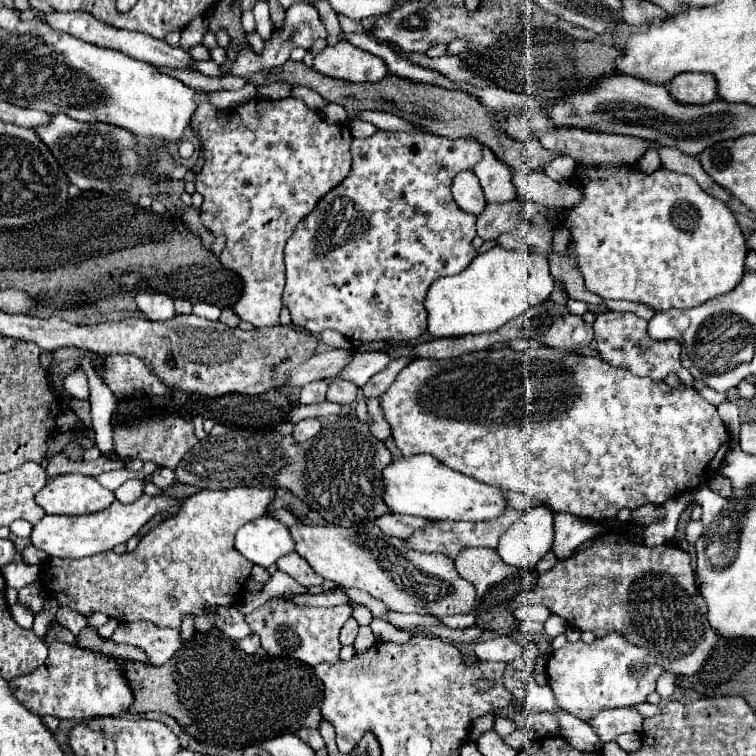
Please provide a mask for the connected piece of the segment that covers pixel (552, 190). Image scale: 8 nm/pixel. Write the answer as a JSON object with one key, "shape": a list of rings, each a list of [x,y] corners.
{"shape":[[[526,170],[512,178],[518,188],[518,196],[546,208],[572,208],[582,200],[582,188],[578,184],[560,184],[548,178],[544,172]]]}

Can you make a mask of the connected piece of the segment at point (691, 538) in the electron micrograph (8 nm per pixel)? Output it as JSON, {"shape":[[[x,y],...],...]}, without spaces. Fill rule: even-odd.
{"shape":[[[690,520],[688,526],[686,526],[686,540],[690,544],[694,544],[702,534],[702,522],[700,520]]]}

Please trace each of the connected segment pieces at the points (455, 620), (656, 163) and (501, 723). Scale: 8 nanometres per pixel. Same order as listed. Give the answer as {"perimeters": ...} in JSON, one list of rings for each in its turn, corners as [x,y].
{"perimeters":[[[[454,614],[454,616],[444,616],[440,618],[442,624],[450,628],[472,628],[474,626],[474,614]]],[[[646,152],[636,164],[634,164],[640,172],[652,172],[652,170],[658,170],[660,168],[660,158],[658,158],[658,154],[654,152]]],[[[496,716],[496,722],[494,722],[494,732],[500,736],[500,738],[506,738],[508,734],[512,734],[516,728],[516,724],[508,718],[502,718],[502,716]]]]}

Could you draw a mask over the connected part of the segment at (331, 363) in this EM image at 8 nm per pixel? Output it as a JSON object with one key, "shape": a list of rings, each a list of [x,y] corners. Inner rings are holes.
{"shape":[[[334,348],[328,352],[320,352],[310,360],[302,362],[300,366],[296,366],[290,372],[286,386],[306,386],[314,380],[336,378],[346,368],[346,362],[350,362],[350,354],[354,354],[354,350]]]}

